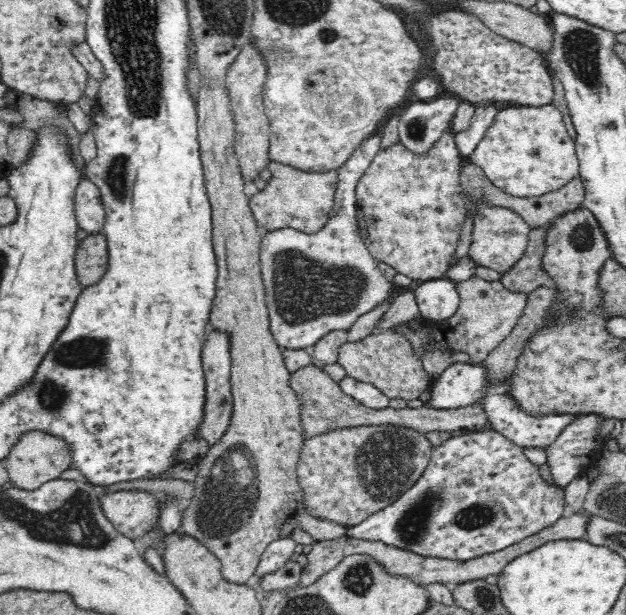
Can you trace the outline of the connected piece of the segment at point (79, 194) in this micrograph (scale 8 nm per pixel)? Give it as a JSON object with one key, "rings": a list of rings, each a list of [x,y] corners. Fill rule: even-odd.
{"rings":[[[84,178],[75,191],[75,215],[78,226],[93,235],[104,228],[104,207],[98,187]]]}

